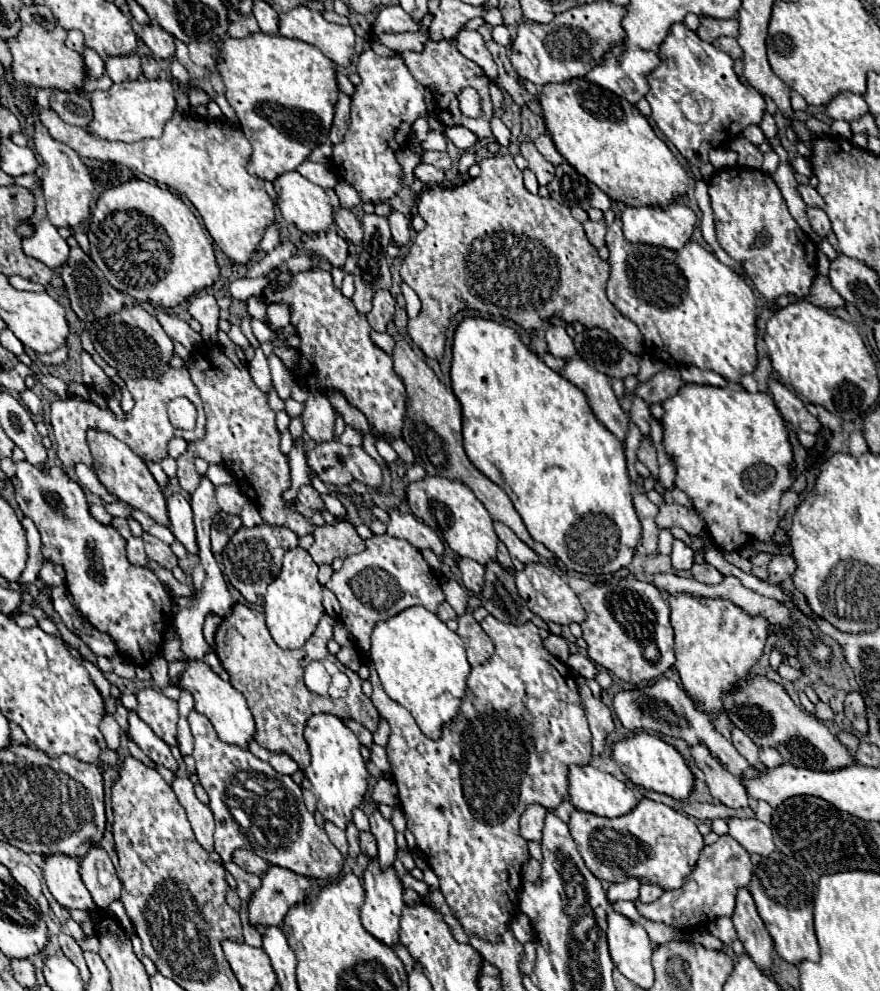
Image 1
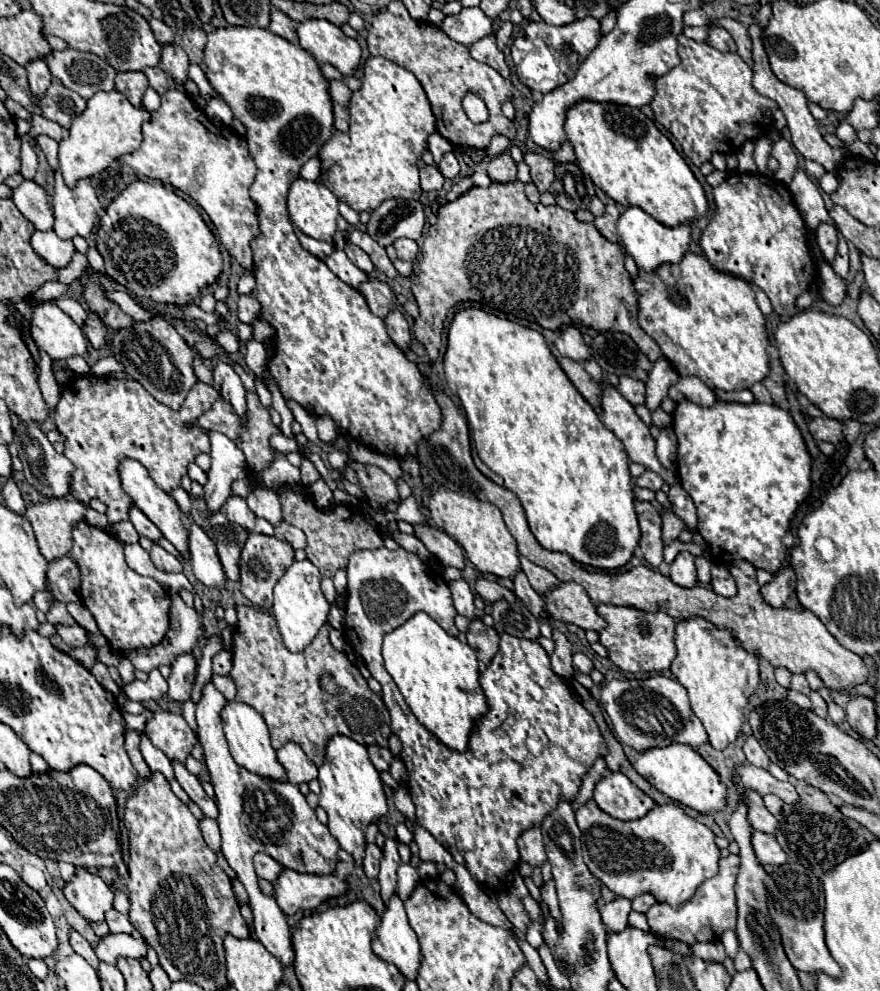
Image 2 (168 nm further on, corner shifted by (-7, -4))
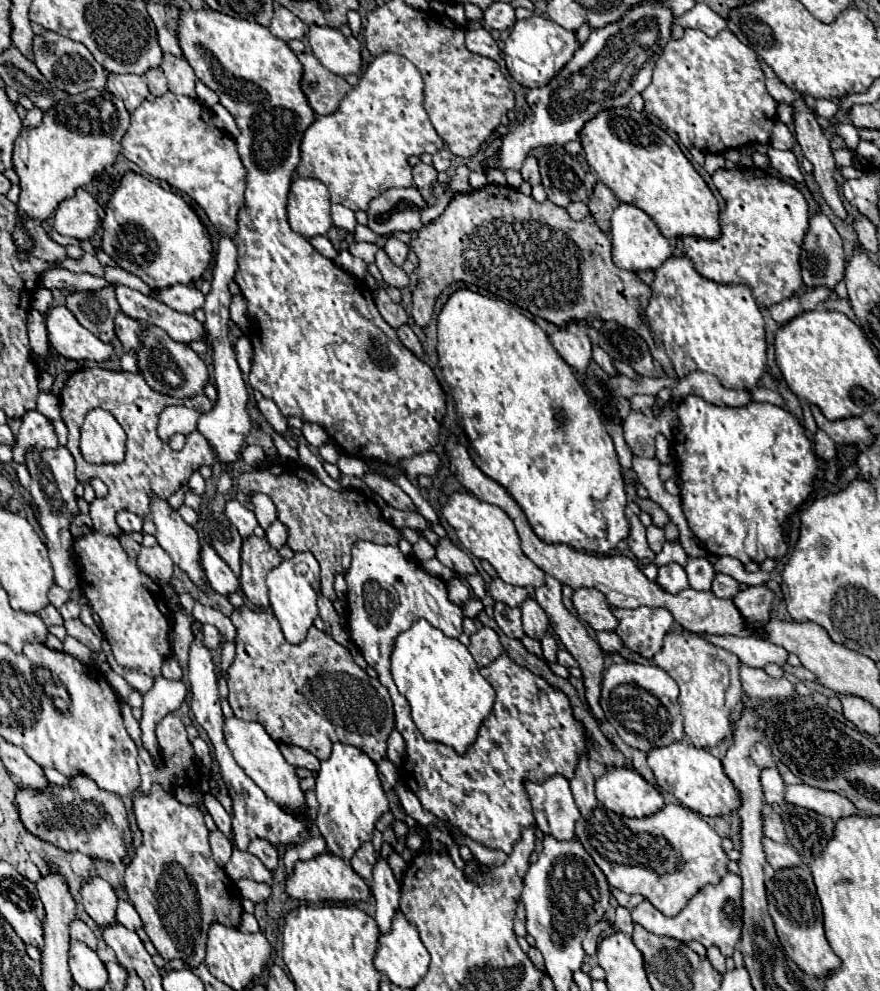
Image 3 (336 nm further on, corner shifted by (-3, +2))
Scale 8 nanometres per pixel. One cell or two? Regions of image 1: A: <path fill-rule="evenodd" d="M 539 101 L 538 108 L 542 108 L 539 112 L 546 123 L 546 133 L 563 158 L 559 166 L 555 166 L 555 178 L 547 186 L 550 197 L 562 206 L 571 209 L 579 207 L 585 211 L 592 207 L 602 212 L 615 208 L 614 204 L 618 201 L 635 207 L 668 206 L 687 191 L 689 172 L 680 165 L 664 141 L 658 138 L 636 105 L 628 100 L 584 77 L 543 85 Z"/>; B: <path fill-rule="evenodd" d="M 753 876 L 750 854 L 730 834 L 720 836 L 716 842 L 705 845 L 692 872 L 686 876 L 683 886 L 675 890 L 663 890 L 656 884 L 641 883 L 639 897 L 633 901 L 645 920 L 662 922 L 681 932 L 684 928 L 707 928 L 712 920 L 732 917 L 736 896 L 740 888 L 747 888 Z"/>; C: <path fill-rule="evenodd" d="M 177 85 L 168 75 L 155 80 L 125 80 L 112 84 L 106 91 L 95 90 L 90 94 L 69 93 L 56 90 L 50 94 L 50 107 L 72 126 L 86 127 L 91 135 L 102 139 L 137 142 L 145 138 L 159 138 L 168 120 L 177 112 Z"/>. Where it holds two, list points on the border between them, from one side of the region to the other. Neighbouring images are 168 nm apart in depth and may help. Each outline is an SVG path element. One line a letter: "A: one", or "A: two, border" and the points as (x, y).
A: two, border (563, 161), (567, 161), (579, 173), (597, 185), (614, 203)
B: two, border (665, 891), (653, 901), (642, 902), (637, 899)
C: two, border (88, 94), (93, 115), (85, 126)

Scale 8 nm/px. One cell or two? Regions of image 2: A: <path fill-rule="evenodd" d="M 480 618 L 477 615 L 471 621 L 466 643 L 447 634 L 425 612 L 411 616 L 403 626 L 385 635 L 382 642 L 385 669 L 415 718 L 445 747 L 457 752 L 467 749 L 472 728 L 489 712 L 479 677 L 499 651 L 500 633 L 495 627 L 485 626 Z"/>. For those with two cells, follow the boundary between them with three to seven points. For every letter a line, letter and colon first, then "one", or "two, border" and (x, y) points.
A: two, border (466, 642), (475, 654), (477, 669), (480, 672)

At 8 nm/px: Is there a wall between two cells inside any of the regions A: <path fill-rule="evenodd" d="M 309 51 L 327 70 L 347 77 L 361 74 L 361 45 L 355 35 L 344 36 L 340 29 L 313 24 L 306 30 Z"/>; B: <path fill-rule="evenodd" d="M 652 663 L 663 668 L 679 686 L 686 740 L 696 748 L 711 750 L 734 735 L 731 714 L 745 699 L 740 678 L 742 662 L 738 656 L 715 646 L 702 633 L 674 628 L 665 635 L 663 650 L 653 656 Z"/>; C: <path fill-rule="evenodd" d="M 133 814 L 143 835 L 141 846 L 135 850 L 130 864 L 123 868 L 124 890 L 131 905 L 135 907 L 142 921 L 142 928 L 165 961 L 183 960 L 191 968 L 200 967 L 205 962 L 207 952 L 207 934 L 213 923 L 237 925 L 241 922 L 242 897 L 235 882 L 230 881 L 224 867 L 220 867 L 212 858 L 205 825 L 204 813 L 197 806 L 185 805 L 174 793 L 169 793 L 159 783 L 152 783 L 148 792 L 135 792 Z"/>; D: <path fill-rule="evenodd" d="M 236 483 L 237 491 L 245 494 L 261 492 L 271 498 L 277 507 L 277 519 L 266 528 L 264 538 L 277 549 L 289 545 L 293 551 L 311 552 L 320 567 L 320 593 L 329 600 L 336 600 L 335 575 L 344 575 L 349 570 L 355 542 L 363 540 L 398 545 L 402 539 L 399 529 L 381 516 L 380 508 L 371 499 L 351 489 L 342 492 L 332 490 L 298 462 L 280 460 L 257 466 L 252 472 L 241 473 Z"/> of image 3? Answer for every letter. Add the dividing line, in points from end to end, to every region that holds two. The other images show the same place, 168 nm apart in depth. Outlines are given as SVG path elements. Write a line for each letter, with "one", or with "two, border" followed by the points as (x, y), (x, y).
A: one
B: one
C: one
D: two, border (277, 519), (286, 527), (288, 532), (287, 544)

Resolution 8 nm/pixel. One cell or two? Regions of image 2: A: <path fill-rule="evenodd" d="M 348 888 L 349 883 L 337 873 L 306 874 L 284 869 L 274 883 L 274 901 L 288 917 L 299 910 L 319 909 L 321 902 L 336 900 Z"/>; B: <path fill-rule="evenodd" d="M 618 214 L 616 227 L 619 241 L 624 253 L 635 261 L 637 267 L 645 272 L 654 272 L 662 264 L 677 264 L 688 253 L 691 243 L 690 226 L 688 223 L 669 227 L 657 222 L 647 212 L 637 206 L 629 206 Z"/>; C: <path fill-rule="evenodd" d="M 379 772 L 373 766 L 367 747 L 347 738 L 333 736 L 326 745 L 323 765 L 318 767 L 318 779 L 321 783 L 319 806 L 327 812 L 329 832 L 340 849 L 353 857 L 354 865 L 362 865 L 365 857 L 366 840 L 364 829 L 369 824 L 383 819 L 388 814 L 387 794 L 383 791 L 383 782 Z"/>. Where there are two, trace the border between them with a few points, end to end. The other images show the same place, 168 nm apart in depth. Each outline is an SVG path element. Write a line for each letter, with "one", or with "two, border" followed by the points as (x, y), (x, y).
A: one
B: one
C: one

